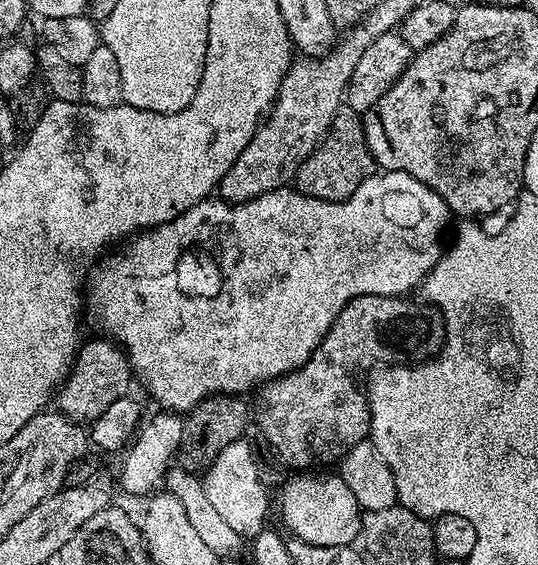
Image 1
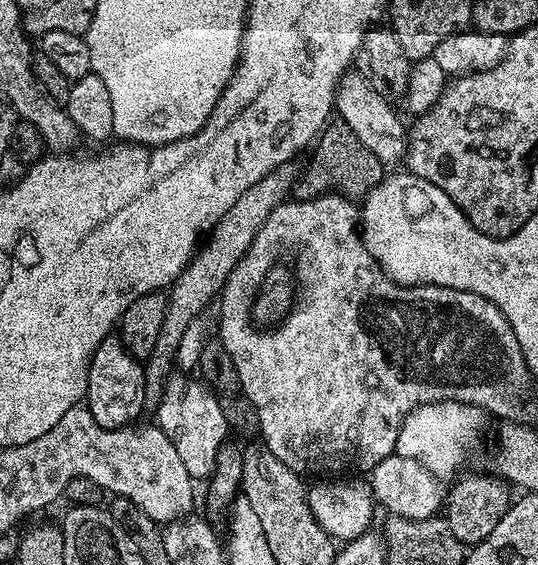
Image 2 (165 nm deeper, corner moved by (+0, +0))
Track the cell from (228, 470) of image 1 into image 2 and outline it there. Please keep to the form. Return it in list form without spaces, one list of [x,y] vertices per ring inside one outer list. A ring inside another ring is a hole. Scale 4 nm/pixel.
[[[173,374],[168,378],[164,388],[164,397],[160,399],[159,408],[155,409],[155,423],[174,442],[182,466],[194,478],[211,477],[218,450],[229,439],[228,420],[224,417],[224,408],[215,400],[213,393],[199,379],[189,378],[184,374]]]

